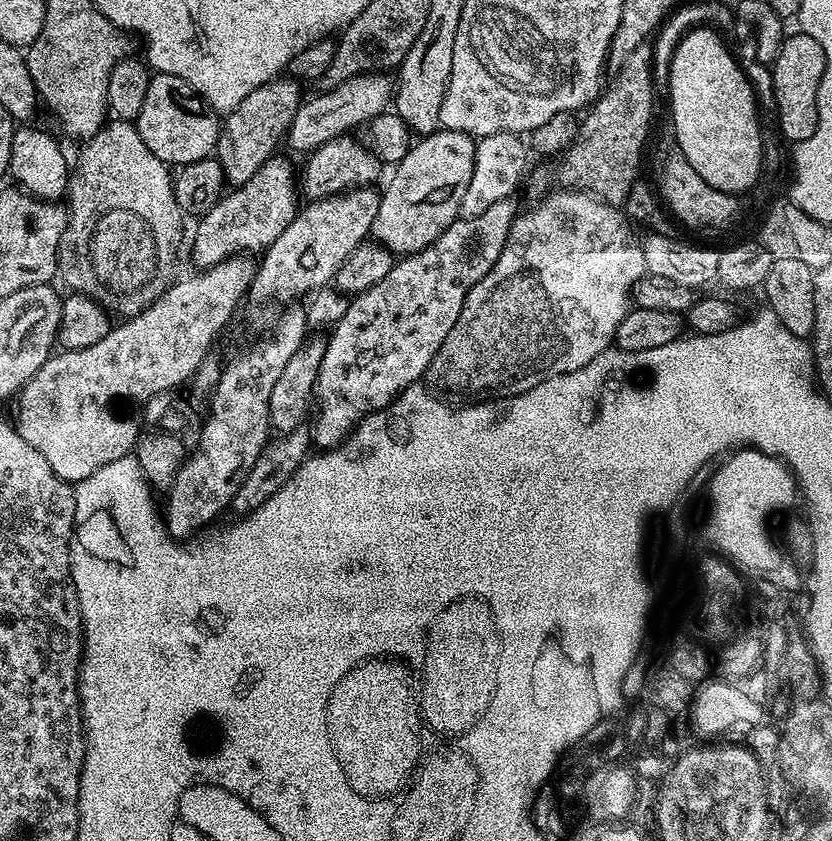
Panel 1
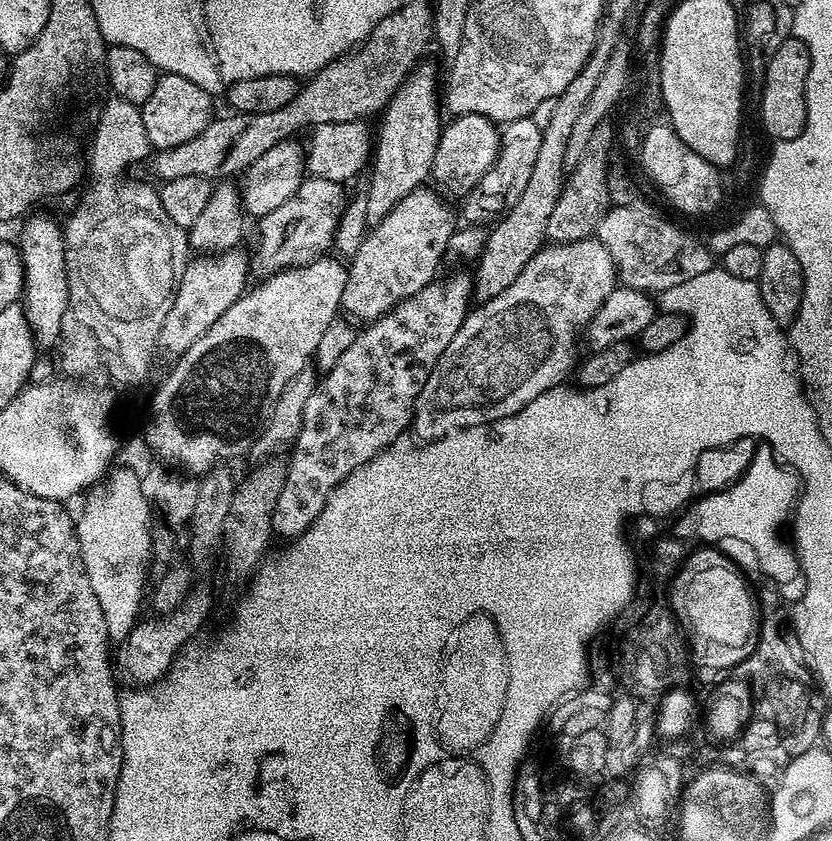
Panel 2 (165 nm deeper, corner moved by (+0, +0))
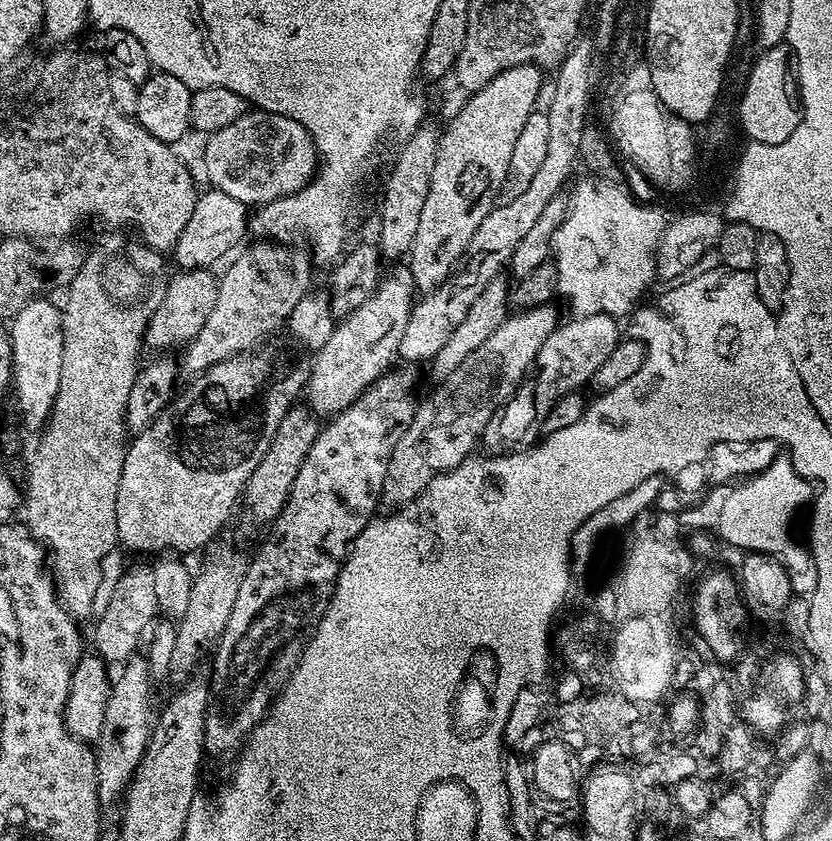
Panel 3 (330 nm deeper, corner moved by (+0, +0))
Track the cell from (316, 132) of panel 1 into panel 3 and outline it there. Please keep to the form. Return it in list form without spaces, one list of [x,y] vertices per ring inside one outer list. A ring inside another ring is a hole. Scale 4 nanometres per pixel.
[[[215,190],[201,191],[194,202],[194,211],[190,213],[190,222],[186,222],[186,230],[178,238],[174,255],[176,268],[208,268],[215,260],[220,260],[228,250],[235,246],[250,228],[250,212],[238,198],[230,198],[230,194],[222,194]]]

